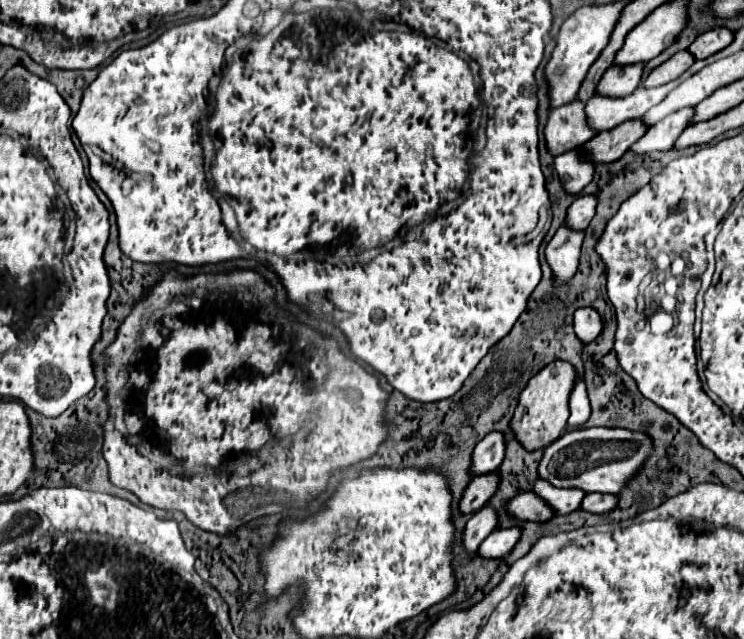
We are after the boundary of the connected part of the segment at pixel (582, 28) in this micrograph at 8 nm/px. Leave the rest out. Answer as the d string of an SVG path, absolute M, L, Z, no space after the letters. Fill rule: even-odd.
M618 2L618 4L606 4L606 6L582 6L578 8L560 28L558 32L558 40L556 40L556 48L552 52L552 58L548 60L544 74L546 74L546 82L548 82L548 98L550 98L550 108L558 108L564 106L564 102L572 102L576 100L576 94L580 90L580 84L588 72L588 68L594 64L594 60L598 58L600 50L608 44L612 28L616 24L616 18L620 14L620 10L626 6L628 2ZM556 68L564 68L562 76L556 76L554 70Z

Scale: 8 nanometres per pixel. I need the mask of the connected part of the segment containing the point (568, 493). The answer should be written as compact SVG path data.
M536 480L532 486L532 492L544 500L544 504L548 504L556 516L564 516L570 514L572 510L578 510L584 492L582 490L554 490L552 486L548 486L548 482L540 482Z

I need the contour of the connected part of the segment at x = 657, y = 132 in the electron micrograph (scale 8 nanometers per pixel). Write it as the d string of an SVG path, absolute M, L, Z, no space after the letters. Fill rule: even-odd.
M692 108L678 110L658 124L650 126L646 134L630 148L636 154L650 154L650 152L660 152L660 150L670 150L672 144L676 142L678 134L688 126L688 118L692 116Z

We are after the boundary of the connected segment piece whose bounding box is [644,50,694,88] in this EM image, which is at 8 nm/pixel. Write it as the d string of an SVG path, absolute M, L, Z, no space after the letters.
M682 50L678 54L674 54L670 60L666 60L664 64L660 64L658 68L654 68L650 72L650 76L646 78L644 82L644 88L656 88L656 86L662 86L678 76L682 76L690 66L694 64L694 58L688 50Z

